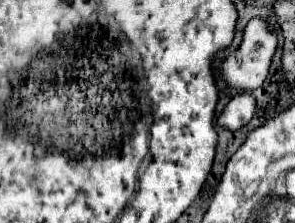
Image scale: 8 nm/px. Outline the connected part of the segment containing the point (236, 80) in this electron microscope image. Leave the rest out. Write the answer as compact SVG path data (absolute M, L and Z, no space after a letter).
M252 19L244 29L238 51L230 53L220 63L220 75L226 85L248 93L258 89L268 75L276 45L278 41L270 35L266 23L262 19Z

